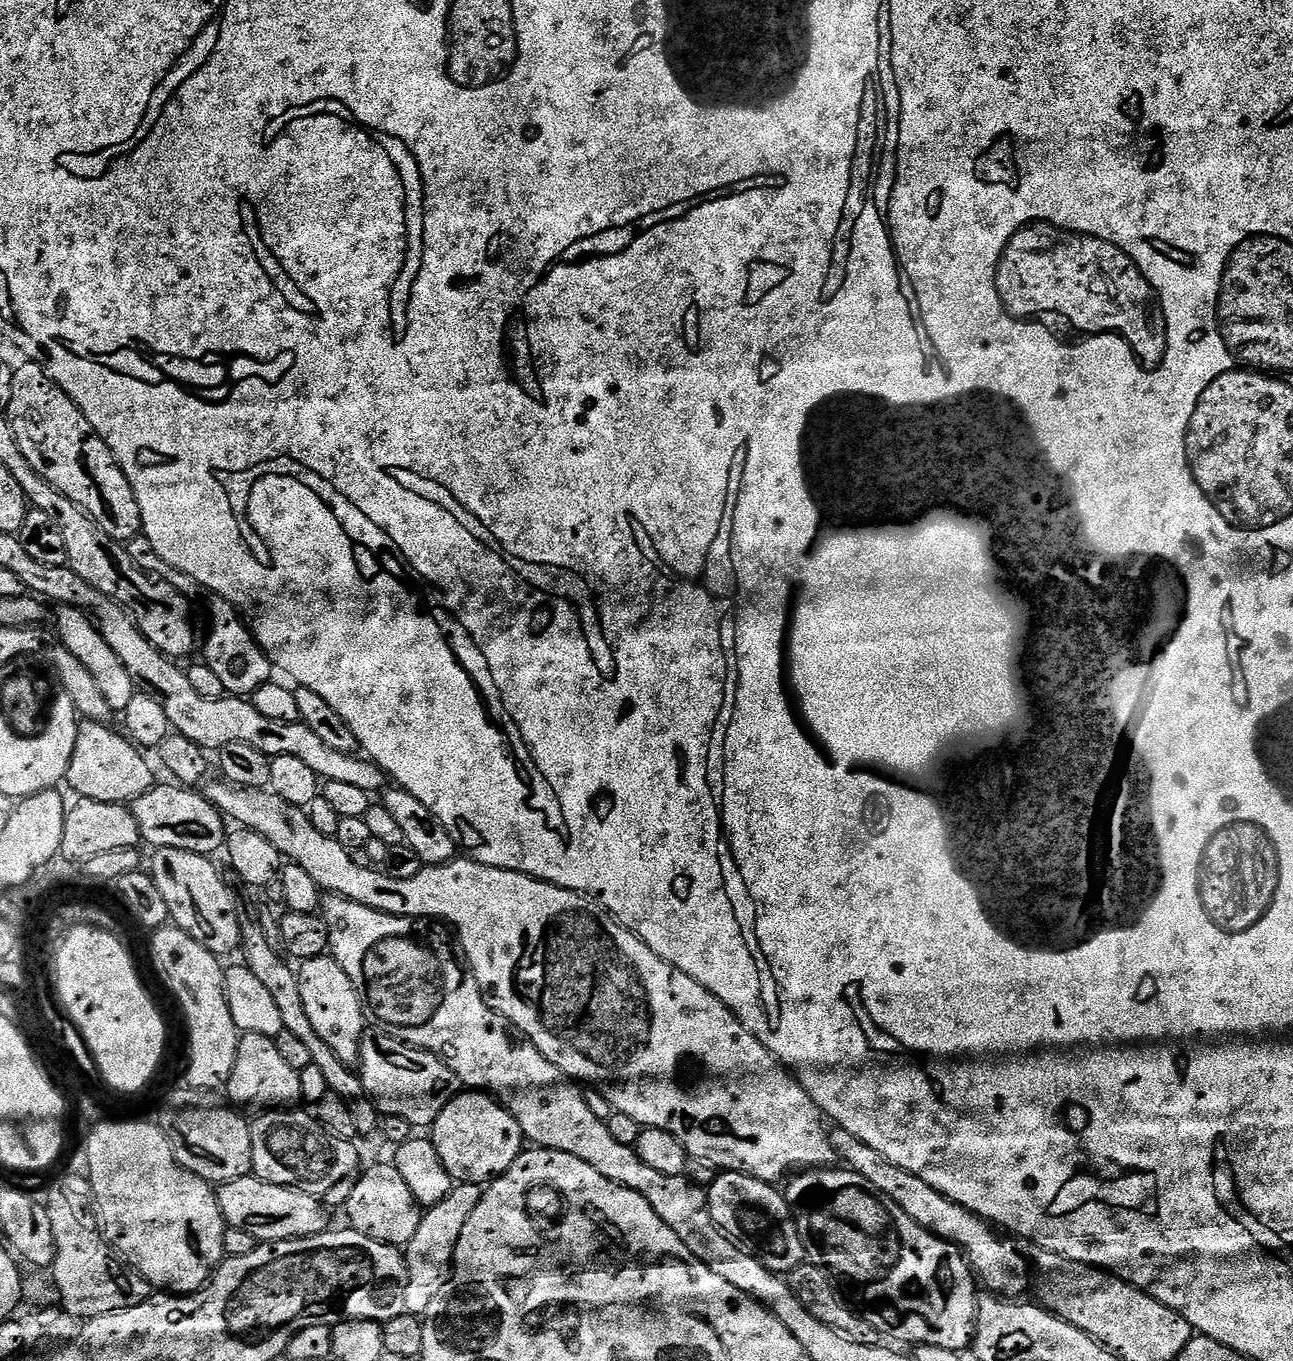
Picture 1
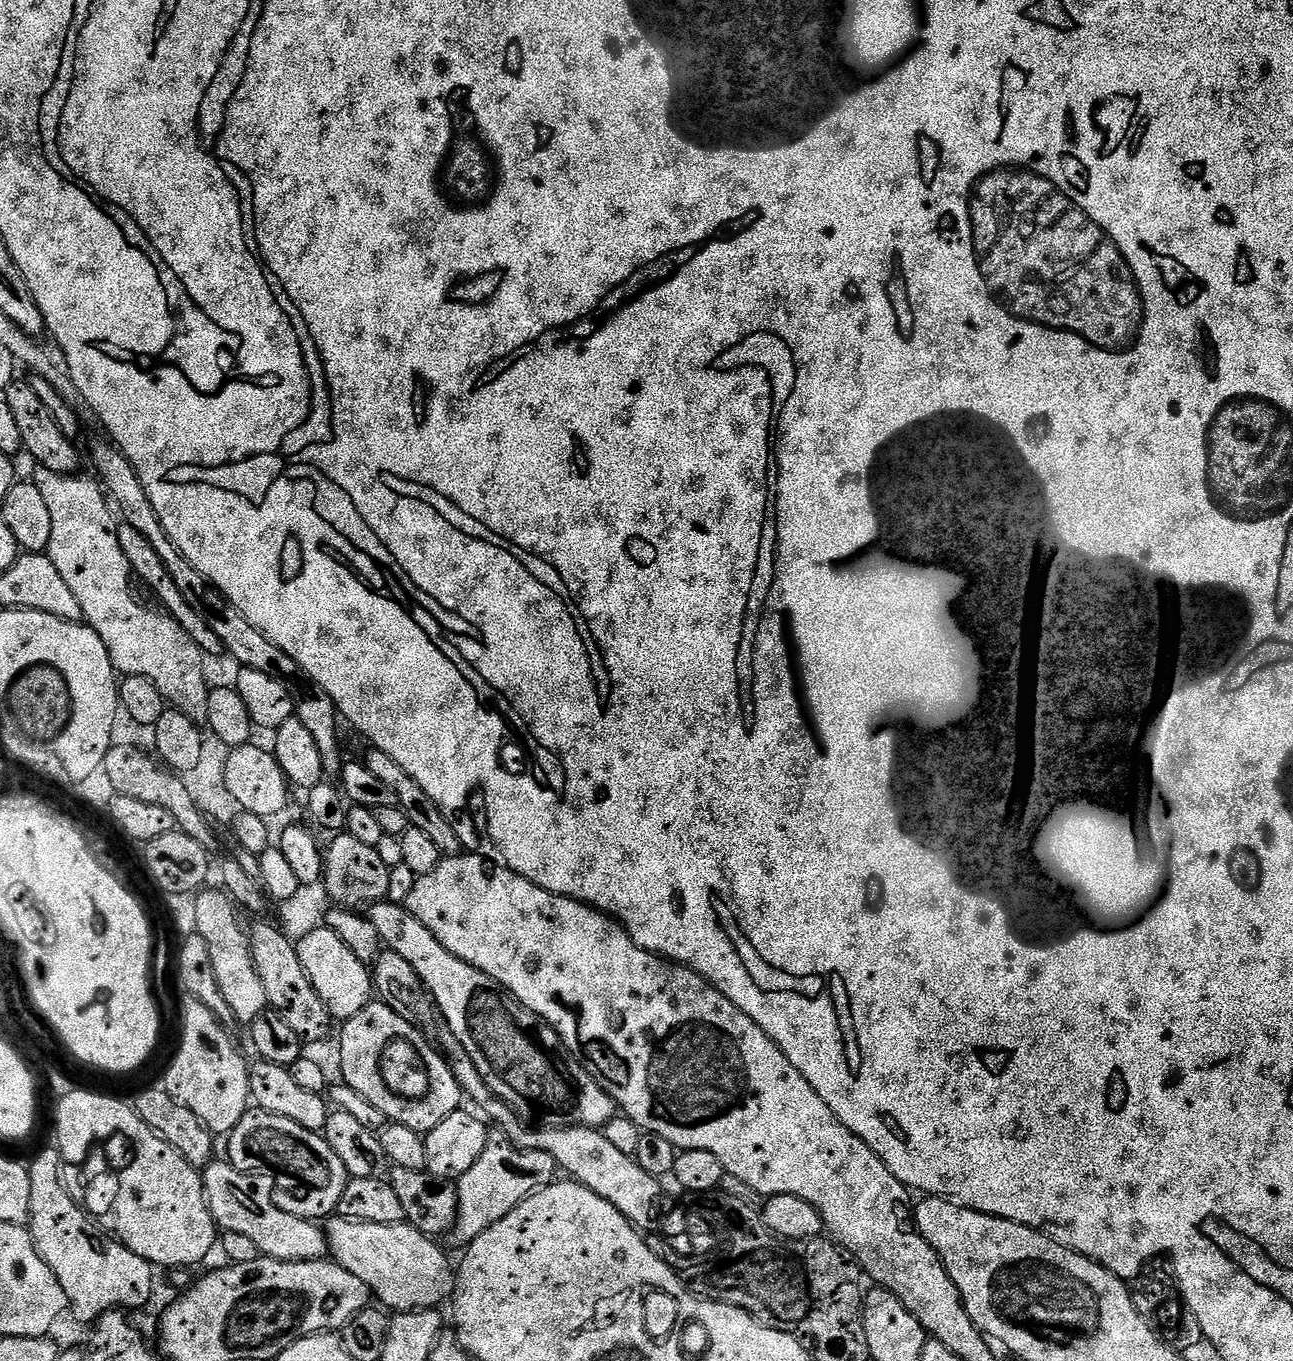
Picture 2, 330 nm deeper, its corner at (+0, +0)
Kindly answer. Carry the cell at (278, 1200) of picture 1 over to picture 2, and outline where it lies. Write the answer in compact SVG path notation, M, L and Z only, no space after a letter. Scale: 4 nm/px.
M336 1214L327 1221L326 1235L331 1259L350 1270L354 1278L362 1278L369 1293L393 1313L435 1309L454 1291L454 1268L448 1265L449 1253L443 1247L440 1249L433 1237L424 1236L407 1222L378 1226Z

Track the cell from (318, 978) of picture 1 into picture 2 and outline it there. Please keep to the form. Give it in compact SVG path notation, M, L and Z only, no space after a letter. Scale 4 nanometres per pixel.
M323 926L295 941L296 953L322 1002L333 1021L343 1022L354 1018L367 1004L373 1003L374 985L369 965L358 962L354 950L334 934L334 930Z

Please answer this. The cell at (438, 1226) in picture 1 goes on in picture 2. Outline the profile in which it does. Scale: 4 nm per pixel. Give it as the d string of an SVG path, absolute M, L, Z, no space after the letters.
M507 1138L489 1139L482 1158L462 1174L456 1184L458 1206L456 1220L446 1241L449 1249L463 1250L485 1232L494 1222L502 1222L510 1210L514 1210L527 1196L533 1196L540 1188L546 1187L557 1179L558 1169L554 1158L548 1152L539 1152L529 1148L518 1148Z

